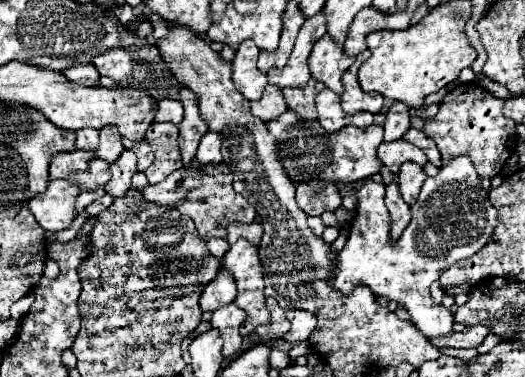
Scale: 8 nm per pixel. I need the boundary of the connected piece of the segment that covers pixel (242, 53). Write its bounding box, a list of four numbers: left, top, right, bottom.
[233,40,267,100]

